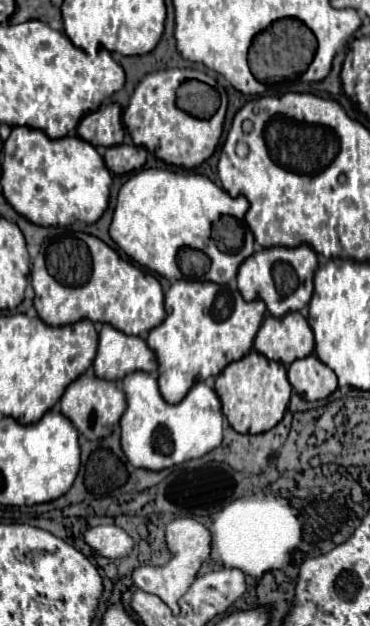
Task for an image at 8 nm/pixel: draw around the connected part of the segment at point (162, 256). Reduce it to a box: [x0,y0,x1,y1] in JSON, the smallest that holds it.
[109,169,249,281]

